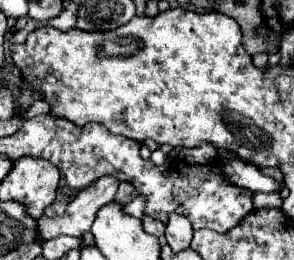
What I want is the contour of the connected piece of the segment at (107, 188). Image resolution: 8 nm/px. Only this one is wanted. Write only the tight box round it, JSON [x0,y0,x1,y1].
[40,175,120,243]

